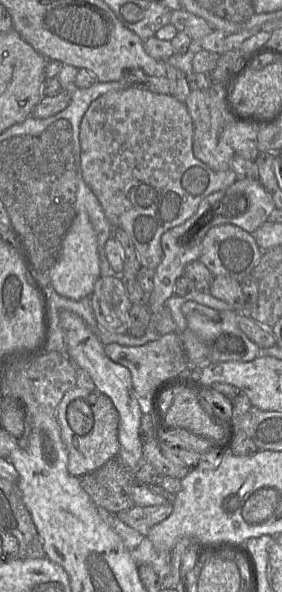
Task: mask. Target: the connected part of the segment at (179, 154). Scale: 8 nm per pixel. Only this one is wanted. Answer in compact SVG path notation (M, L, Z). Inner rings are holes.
M136 87L113 90L99 96L90 104L81 120L79 135L81 145L82 177L99 200L106 217L112 224L113 228L122 228L128 233L135 245L140 264L143 267L156 269L156 267L161 263L163 258L161 236L164 232L183 224L192 217L205 197L214 192L228 188L237 180L236 173L233 169L230 168L225 171L214 171L194 156L193 132L194 124L184 103L181 103L171 94L154 93L149 90Z

